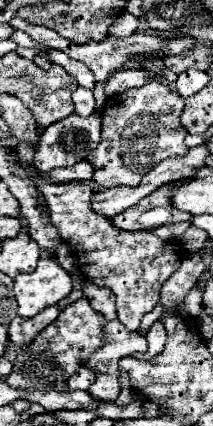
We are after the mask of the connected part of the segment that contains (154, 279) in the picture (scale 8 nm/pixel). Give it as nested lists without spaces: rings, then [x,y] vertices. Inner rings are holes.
[[[38,174],[34,184],[46,198],[50,218],[58,228],[62,240],[76,250],[80,270],[86,280],[108,286],[116,294],[118,320],[126,326],[128,332],[138,332],[142,316],[158,304],[162,284],[176,272],[176,268],[180,268],[182,252],[178,246],[174,242],[160,240],[148,230],[126,232],[114,228],[110,218],[90,210],[94,190],[86,182],[54,184]]]

